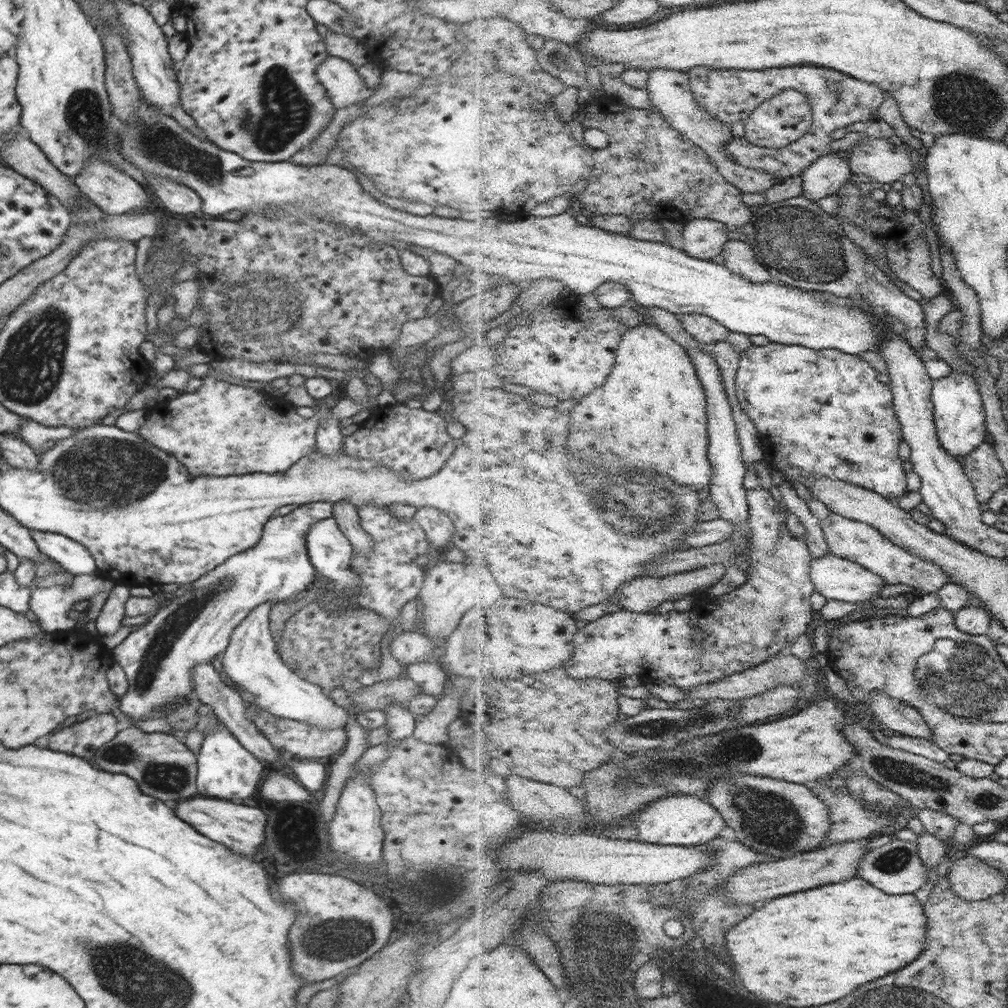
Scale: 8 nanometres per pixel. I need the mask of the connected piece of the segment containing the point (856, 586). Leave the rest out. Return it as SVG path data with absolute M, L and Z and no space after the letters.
M831 550L823 557L813 556L811 572L817 590L829 600L843 600L846 602L860 602L870 600L875 596L883 596L886 584L886 578L870 570L863 564L848 560L846 557L838 556Z

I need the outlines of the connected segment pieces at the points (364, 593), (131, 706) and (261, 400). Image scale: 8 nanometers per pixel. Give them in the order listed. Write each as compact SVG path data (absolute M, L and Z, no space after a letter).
M362 505L357 513L360 526L371 536L374 544L372 552L365 558L354 556L351 562L351 569L362 579L353 596L353 604L376 611L386 619L398 619L404 604L418 599L427 568L414 563L414 560L432 552L429 538L422 527L412 530L411 519L392 516L388 507Z
M311 502L299 505L284 516L271 517L264 525L261 539L248 550L231 556L202 576L194 584L190 583L180 598L176 597L168 606L158 608L152 618L140 629L132 631L113 651L113 660L125 672L128 688L119 697L119 708L133 720L146 720L157 716L169 717L173 706L185 698L196 699L193 694L192 671L203 662L212 663L212 658L220 656L228 646L232 631L254 610L265 602L290 600L300 592L307 591L316 584L316 569L309 561L306 537L309 528L319 520L333 516L333 503Z
M210 374L202 378L202 385L195 392L182 392L178 398L174 397L164 406L162 428L160 418L162 410L158 404L152 410L148 422L138 428L136 433L154 447L162 449L162 444L166 444L164 450L168 450L169 456L175 456L192 476L230 476L235 473L243 476L252 473L286 472L293 464L315 451L316 432L321 423L318 414L312 418L304 418L296 413L295 408L254 385L231 384L224 380L216 380Z

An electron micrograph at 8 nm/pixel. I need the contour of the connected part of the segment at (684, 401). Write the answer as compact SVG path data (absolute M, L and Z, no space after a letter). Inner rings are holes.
M655 323L632 328L619 348L618 364L604 387L582 397L571 411L570 450L581 459L602 466L612 474L618 470L654 468L670 475L678 484L702 490L713 482L709 455L709 397L689 350Z

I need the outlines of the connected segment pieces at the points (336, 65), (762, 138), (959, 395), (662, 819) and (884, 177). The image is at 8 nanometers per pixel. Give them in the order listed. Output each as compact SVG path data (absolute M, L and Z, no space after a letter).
M328 55L316 67L315 75L336 109L366 100L374 92L366 87L356 66L338 57Z
M789 88L775 95L771 100L764 102L760 108L755 109L752 116L745 122L746 137L761 147L785 148L792 143L797 143L808 132L811 132L814 121L815 112L808 96L795 88Z
M952 369L947 377L934 381L934 416L937 420L938 437L941 445L952 456L962 459L986 438L985 408L981 397L980 385L972 375Z
M688 794L658 800L650 808L641 812L633 825L638 829L638 837L642 842L688 847L713 843L720 837L722 830L729 826L726 817L710 801L700 796L688 796Z
M869 137L862 141L850 160L856 174L865 174L884 184L898 182L917 168L906 145L896 145L886 138Z

